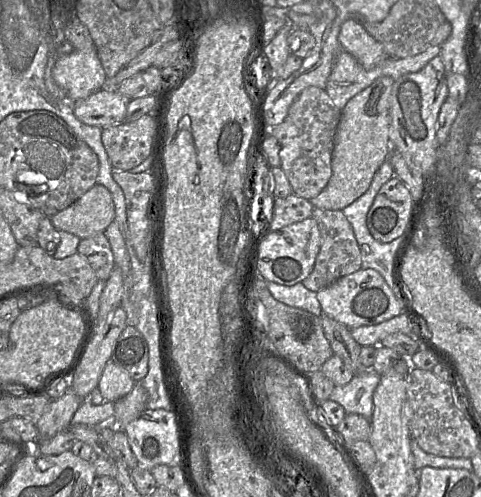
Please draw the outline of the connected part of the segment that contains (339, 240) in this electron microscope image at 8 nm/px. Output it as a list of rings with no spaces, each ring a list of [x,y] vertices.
[[[315,207],[312,217],[317,221],[321,233],[321,247],[312,272],[306,277],[303,285],[317,293],[337,279],[352,274],[361,267],[361,251],[352,225],[342,210],[325,210]]]

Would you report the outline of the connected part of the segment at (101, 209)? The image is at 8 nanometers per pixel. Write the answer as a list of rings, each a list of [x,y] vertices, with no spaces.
[[[96,183],[70,206],[53,215],[51,221],[57,230],[83,239],[104,232],[114,216],[110,191]]]

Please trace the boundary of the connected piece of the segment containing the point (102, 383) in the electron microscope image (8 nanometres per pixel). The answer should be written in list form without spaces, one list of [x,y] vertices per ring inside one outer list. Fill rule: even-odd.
[[[112,360],[103,369],[97,388],[108,402],[116,402],[134,388],[136,382]]]

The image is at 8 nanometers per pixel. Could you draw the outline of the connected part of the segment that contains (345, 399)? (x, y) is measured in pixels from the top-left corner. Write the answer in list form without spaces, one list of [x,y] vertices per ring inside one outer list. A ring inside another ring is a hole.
[[[374,369],[356,374],[348,384],[335,386],[329,399],[343,406],[346,413],[361,415],[371,423],[373,393],[379,381]]]

